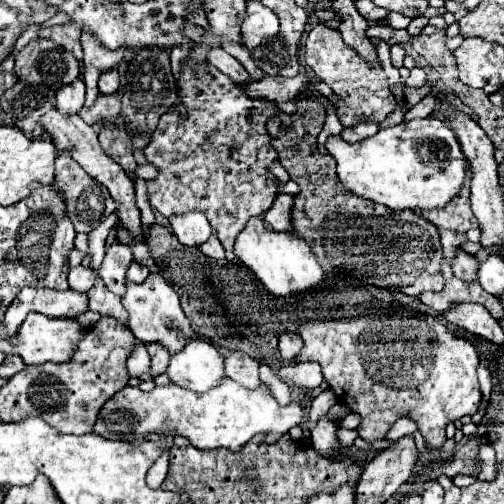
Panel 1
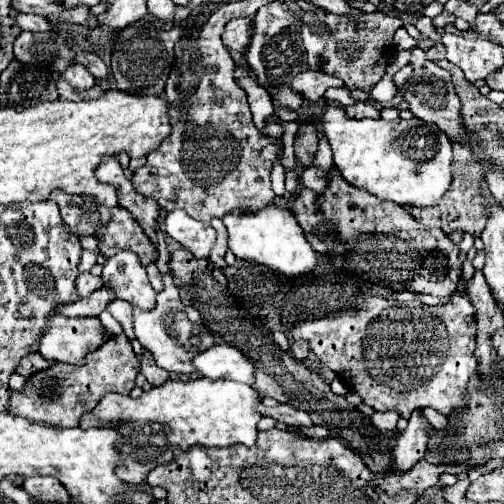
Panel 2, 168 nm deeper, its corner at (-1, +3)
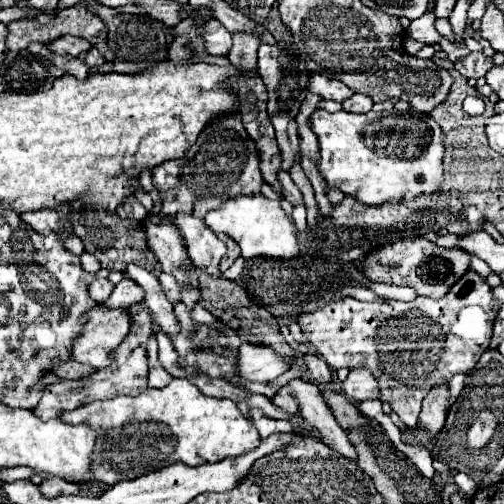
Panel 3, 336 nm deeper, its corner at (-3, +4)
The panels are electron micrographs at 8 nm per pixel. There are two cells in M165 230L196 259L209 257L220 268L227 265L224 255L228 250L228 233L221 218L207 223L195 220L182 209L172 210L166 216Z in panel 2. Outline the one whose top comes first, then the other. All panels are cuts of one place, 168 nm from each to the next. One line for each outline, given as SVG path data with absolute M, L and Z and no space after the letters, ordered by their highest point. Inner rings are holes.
M182 209L168 213L165 230L168 236L186 248L196 259L209 257L217 237L216 230L210 223L195 220Z
M217 217L210 221L210 225L216 230L217 237L213 248L210 250L209 258L216 266L225 268L227 262L226 259L224 259L224 255L226 255L226 250L228 250L228 233L226 226L222 223L222 219Z

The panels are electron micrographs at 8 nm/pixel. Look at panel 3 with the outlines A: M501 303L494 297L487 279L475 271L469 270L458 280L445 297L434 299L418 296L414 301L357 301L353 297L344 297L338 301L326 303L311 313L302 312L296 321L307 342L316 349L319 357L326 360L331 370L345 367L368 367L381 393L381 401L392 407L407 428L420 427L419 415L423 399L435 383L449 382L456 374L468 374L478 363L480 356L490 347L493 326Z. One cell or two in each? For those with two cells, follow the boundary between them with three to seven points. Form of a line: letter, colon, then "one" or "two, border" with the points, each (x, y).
A: one

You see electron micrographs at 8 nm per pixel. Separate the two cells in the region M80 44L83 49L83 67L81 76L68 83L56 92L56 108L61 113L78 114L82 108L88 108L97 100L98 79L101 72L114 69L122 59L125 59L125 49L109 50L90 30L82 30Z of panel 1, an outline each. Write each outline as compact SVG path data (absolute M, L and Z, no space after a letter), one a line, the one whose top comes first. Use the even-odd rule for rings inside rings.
M82 30L80 35L80 44L83 49L83 60L81 60L82 78L86 84L86 99L84 108L93 105L97 100L100 92L98 91L98 79L101 72L114 69L122 59L125 59L125 49L115 51L109 50L101 41L97 40L97 36L90 30Z
M82 76L72 83L68 83L56 92L56 108L61 113L78 114L84 108L86 99L86 84Z

